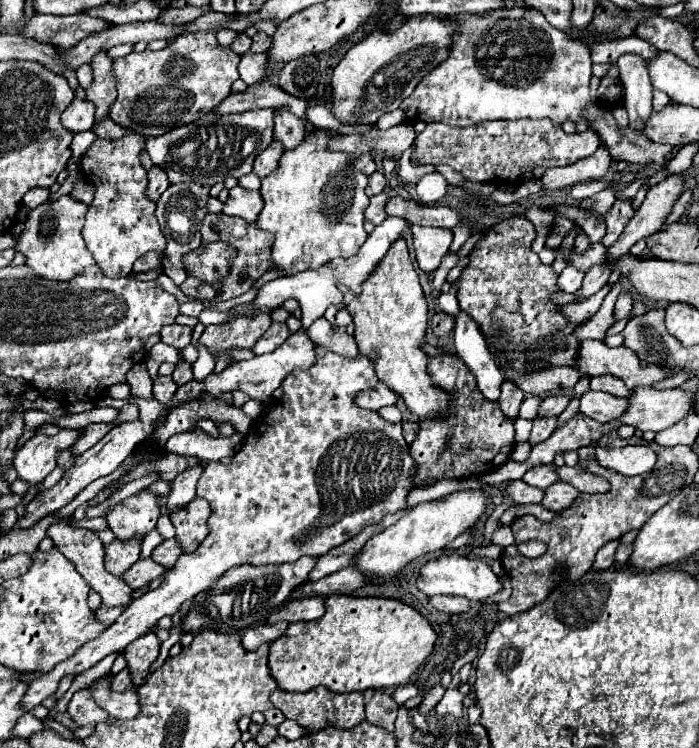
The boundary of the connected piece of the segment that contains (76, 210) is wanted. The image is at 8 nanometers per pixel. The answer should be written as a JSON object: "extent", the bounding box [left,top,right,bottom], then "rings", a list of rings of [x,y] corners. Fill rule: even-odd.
{"extent":[15,194,95,280],"rings":[[[65,194],[53,204],[43,204],[33,210],[33,220],[25,222],[25,230],[19,236],[15,250],[25,254],[27,266],[37,276],[43,276],[49,280],[71,280],[85,266],[91,266],[95,262],[81,238],[81,228],[83,228],[87,210],[89,206],[83,202],[77,202],[71,194]]]}

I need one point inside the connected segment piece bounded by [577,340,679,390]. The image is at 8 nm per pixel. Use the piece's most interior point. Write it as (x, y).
(595, 358)

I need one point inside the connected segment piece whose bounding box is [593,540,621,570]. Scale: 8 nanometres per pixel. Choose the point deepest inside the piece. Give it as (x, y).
(606, 556)

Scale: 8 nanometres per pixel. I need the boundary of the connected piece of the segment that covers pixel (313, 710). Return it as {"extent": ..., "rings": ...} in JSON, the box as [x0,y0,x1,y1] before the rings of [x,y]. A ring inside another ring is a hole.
{"extent":[271,686,365,732],"rings":[[[317,686],[309,692],[285,692],[285,690],[273,690],[271,692],[271,702],[275,708],[279,708],[285,718],[295,720],[299,726],[303,726],[307,732],[319,732],[327,726],[335,728],[351,728],[357,726],[359,722],[365,720],[365,702],[361,692],[351,692],[351,694],[337,694],[331,692],[323,686]]]}

